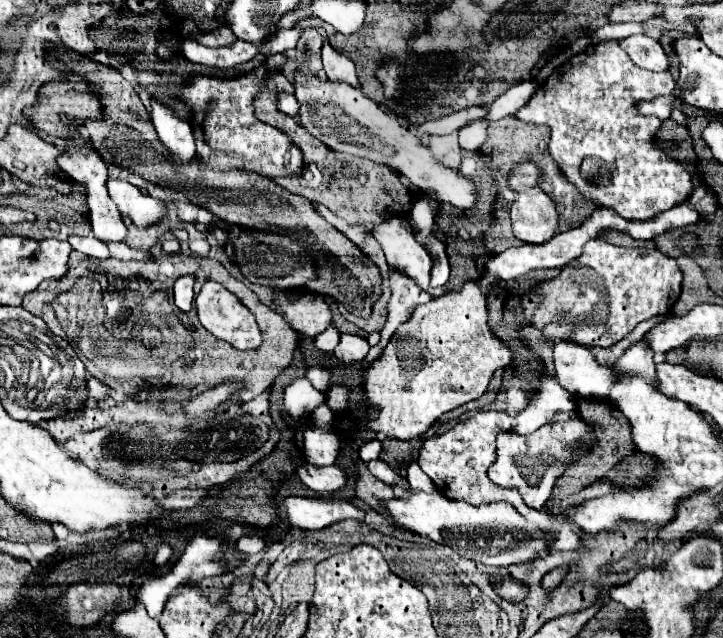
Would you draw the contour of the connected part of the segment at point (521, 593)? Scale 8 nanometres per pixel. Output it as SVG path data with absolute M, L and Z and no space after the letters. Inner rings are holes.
M504 581L498 585L500 595L508 601L522 601L526 597L526 587L522 583L514 583L514 581Z

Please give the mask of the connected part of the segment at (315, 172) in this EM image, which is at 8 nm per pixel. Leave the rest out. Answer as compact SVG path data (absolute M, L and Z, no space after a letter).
M272 71L268 89L256 95L256 103L254 103L256 117L260 121L272 123L274 127L280 127L282 131L288 131L292 135L292 141L300 145L306 157L304 175L298 179L282 179L280 181L282 187L310 199L312 203L326 205L332 213L348 219L354 225L366 225L366 223L376 225L376 223L382 223L388 215L402 215L404 211L412 207L412 203L418 199L420 193L416 187L412 187L412 183L406 183L406 177L402 173L396 173L388 165L376 165L374 161L354 159L354 157L330 151L324 143L320 143L320 139L308 135L308 131L302 125L298 125L290 115L278 109L276 105L278 93L294 93L294 83L290 83L282 73Z

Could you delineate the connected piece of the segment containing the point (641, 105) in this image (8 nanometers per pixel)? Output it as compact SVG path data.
M672 95L658 97L654 101L638 101L634 105L634 109L640 111L640 115L654 115L654 117L660 117L660 119L668 119L670 117L670 111L674 109Z

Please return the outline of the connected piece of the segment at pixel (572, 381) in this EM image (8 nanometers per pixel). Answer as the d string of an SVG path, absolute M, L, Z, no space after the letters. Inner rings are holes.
M568 341L554 343L554 369L558 383L572 395L596 393L608 397L612 383L616 381L610 367L600 365L582 345Z

